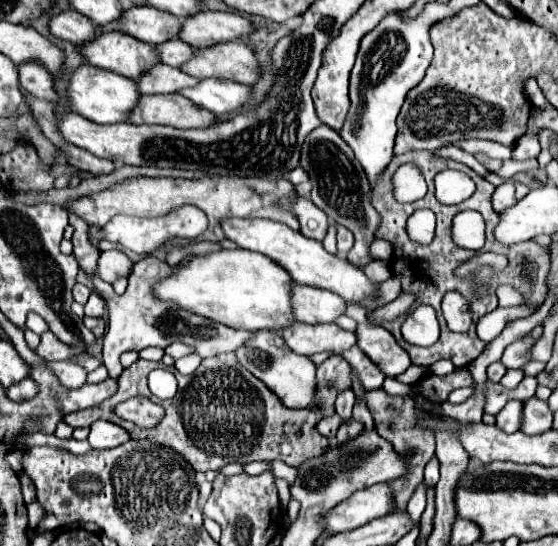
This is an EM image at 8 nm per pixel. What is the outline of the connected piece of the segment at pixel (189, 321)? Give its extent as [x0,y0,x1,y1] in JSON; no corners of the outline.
[69,213,253,377]

